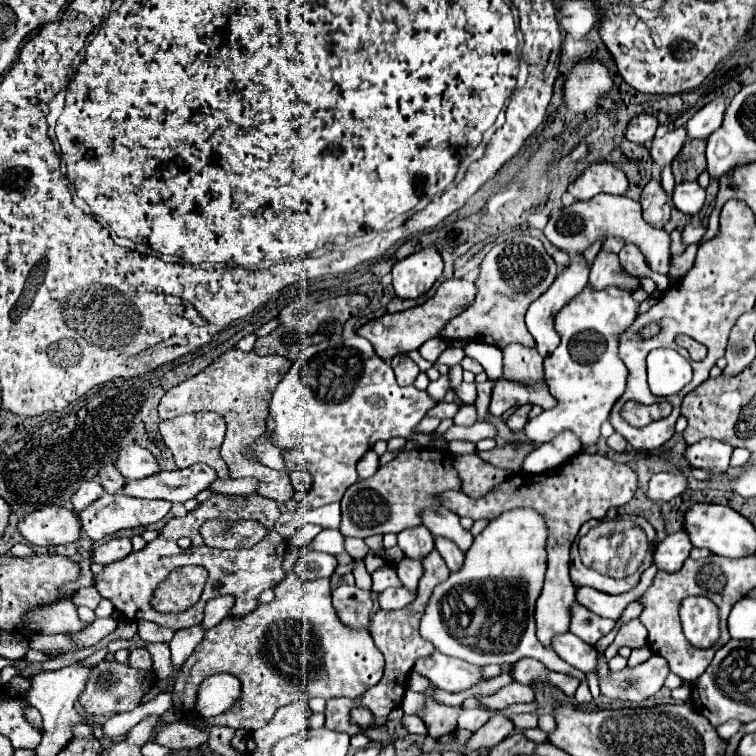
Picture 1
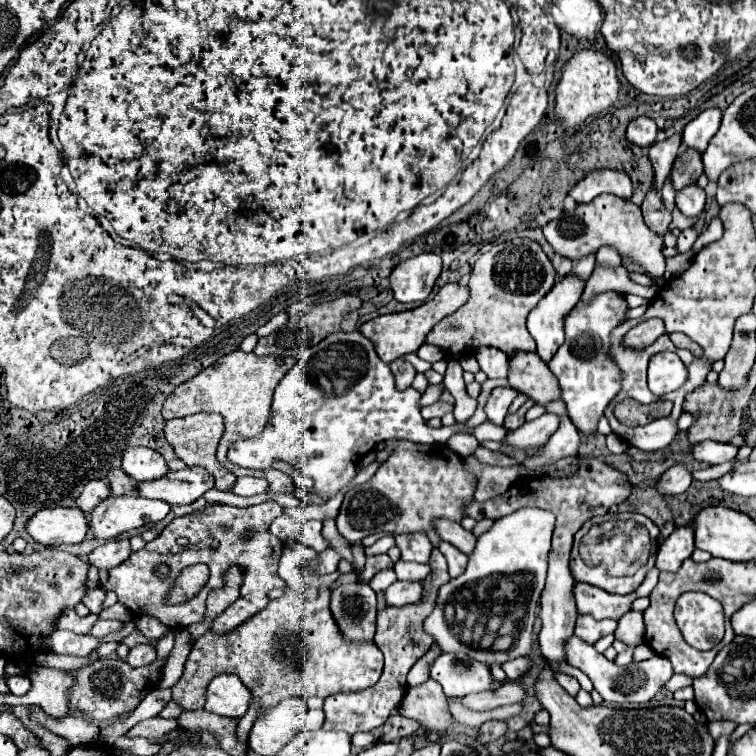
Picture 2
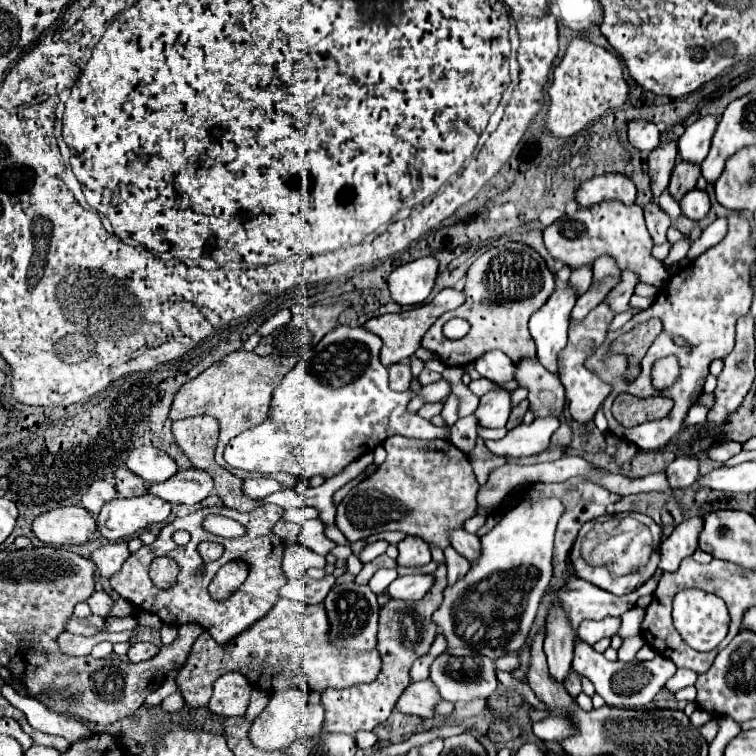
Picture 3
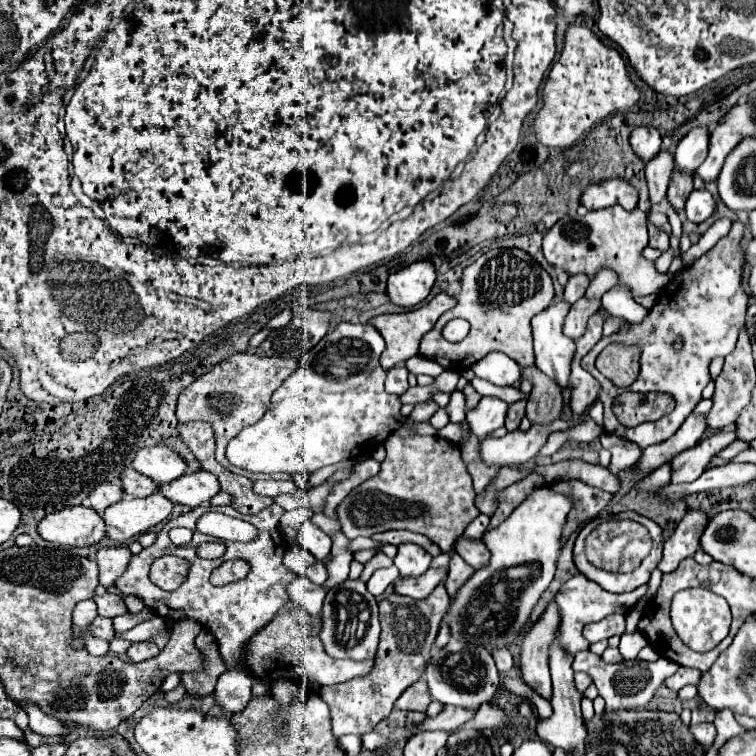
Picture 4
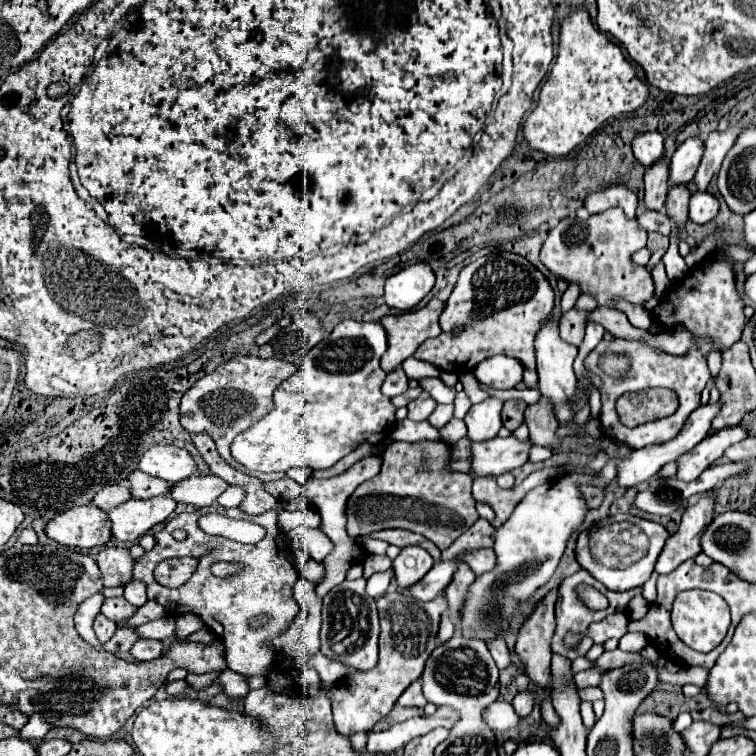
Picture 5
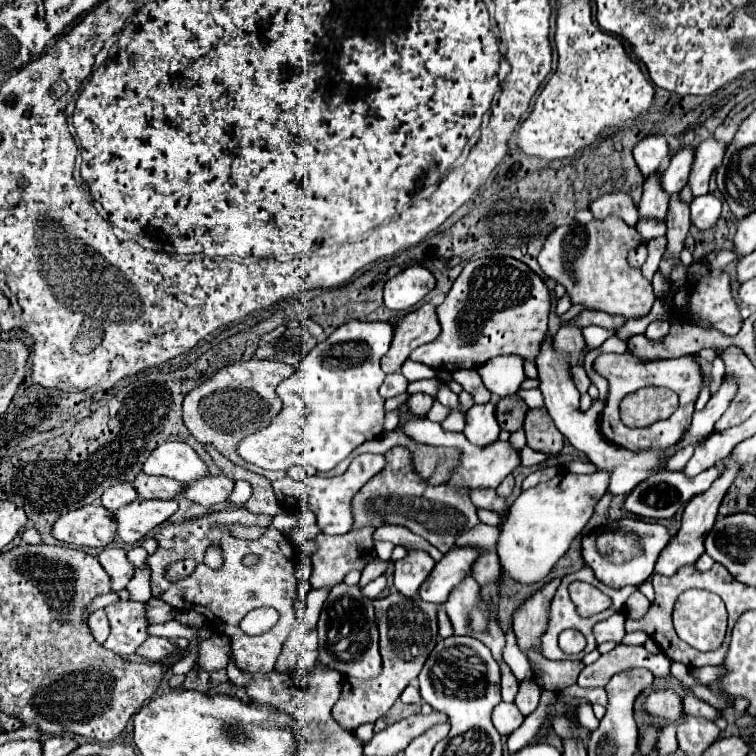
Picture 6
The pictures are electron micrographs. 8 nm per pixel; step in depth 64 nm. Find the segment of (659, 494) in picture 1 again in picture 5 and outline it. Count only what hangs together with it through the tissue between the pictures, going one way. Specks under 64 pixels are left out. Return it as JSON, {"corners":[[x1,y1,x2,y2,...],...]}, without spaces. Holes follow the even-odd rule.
{"corners":[[744,426,724,428,724,430,718,430,710,436,706,436,700,444,696,444,692,450,688,450,686,454,682,454,676,460,676,464,678,464,676,478,684,480,684,482,696,480,716,458,720,458,724,454,724,450,728,446,732,446,744,438,746,438]]}

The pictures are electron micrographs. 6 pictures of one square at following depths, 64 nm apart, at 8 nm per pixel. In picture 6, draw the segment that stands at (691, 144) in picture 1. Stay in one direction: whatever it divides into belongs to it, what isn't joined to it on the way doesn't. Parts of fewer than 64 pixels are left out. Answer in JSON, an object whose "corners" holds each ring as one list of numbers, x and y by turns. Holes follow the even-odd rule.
{"corners":[[680,194,670,196,670,206,666,214,666,226,668,226,668,250,666,254,680,256,680,250,684,248,684,238,690,228,690,208,680,200]]}

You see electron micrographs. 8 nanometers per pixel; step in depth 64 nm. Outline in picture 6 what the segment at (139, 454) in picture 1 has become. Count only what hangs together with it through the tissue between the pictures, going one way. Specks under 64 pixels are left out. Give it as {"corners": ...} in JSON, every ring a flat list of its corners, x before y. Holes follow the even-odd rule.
{"corners":[[166,442,150,452,142,472,152,476,166,476,178,482,192,482,208,474,200,456,184,442]]}

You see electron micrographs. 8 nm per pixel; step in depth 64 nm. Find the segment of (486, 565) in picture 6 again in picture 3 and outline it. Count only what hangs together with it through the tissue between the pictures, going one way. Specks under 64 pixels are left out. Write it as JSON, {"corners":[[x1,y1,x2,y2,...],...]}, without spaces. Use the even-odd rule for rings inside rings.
{"corners":[[458,528,456,532,450,530,450,544,470,562,480,554,480,538,476,534,468,534,464,528]]}

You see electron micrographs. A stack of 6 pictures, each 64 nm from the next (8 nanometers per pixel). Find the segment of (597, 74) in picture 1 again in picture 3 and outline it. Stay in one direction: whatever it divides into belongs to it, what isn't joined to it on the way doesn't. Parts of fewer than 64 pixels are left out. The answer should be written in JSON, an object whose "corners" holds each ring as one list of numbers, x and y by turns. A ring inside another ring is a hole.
{"corners":[[576,36,570,42,564,60,554,70,554,80,548,94,550,108,546,116,546,128,554,136,570,138,584,130,592,120,600,118,606,110,622,106,628,100,628,84,622,76,622,64,616,54]]}

